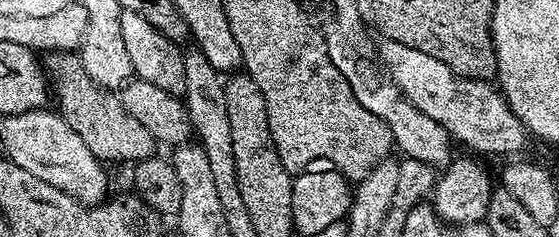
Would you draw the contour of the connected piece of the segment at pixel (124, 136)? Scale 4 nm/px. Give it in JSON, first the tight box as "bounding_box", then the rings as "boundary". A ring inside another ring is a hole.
{"bounding_box":[44,51,156,163],"boundary":[[[74,51],[47,53],[44,57],[44,72],[52,86],[52,97],[58,100],[57,112],[84,139],[88,151],[96,155],[99,161],[130,161],[137,163],[155,156],[156,142],[152,131],[141,125],[136,118],[124,111],[124,103],[117,92],[102,89],[84,71],[82,58]]]}

